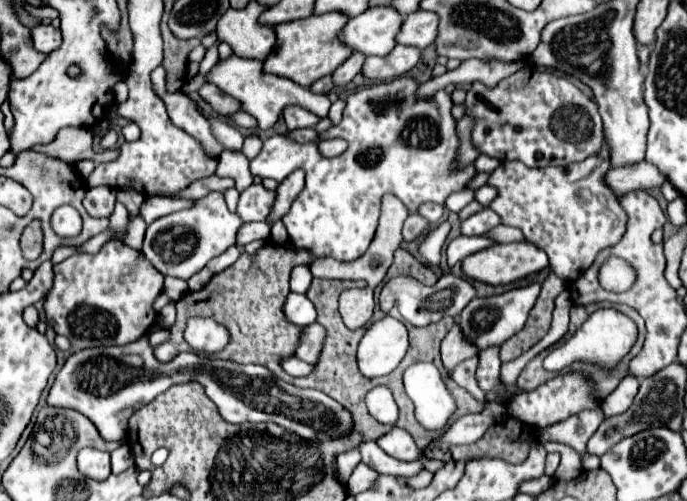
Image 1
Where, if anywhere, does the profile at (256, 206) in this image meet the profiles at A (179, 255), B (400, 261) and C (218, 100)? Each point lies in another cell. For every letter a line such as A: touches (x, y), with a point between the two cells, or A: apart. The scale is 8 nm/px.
A: touches (239, 216)
B: apart
C: apart

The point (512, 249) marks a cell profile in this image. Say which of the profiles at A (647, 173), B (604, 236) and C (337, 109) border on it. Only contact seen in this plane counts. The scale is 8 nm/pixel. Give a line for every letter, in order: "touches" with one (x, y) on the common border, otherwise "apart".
A: apart
B: touches (538, 248)
C: apart

